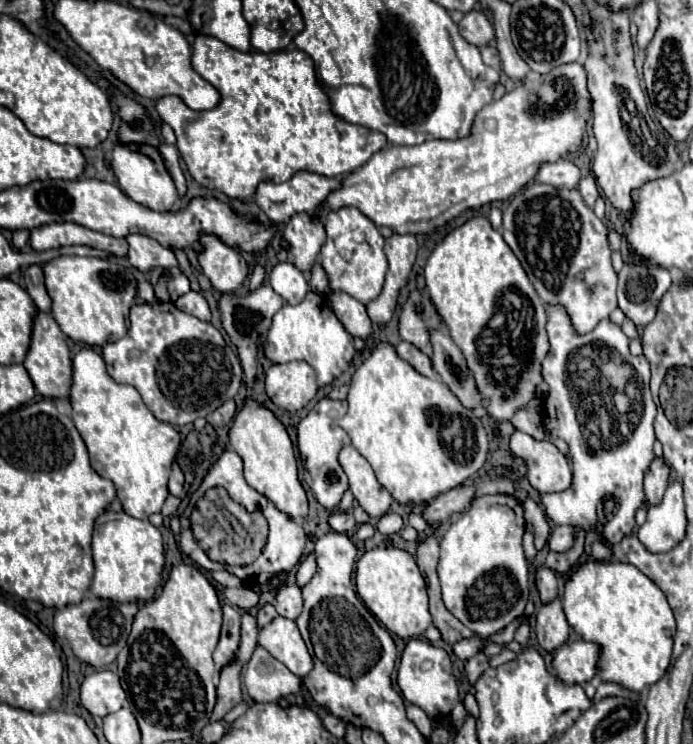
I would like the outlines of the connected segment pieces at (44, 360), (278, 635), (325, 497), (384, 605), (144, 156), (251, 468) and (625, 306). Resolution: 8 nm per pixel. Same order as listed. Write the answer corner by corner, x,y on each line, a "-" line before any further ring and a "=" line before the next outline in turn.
43,311
37,313
35,325
33,325
33,337
31,337
31,347
25,357
25,369
35,385
35,391
43,397
59,399
59,401
69,401
69,391
71,391
71,377
73,377
73,365
69,357
69,347
65,343
65,337
57,325
57,321
51,315
45,315
=
275,617
271,623
267,623
259,631
259,645
297,677
305,677
311,671
311,657
293,619
=
323,397
317,401
317,405
307,413
305,419
301,419
301,423
297,425
297,445
299,445
299,453
301,459
305,463
305,481
311,487
311,491
315,493
317,501
333,511
339,501
343,499
343,493
349,489
347,483
347,475
343,471
343,467
337,461
337,455
341,451
341,447
349,445
351,439
349,435
339,427
339,419
347,413
347,401
339,401
339,399
329,399
=
375,547
367,551
357,561
355,583
357,583
357,595
393,635
401,639
419,637
431,625
425,581
421,577
415,559
407,551
395,547
=
125,143
115,145
111,153
111,169
119,181
119,187
125,195
129,195
135,203
153,209
153,211
173,211
173,205
177,201
177,189
173,185
171,175
167,173
165,161
161,153
151,145
137,145
137,143
=
247,399
229,429
229,445
243,459
245,479
255,491
263,493
269,501
275,503
277,509
283,509
283,513
291,515
293,519
301,519
307,515
307,495
297,477
293,443
283,423
273,415
273,411
269,411
257,401
=
627,263
619,273
617,299
619,309
637,325
645,327
655,317
659,297
671,287
671,275
657,265

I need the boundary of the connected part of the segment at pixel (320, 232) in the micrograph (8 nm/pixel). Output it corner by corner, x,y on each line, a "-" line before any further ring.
295,213
283,229
283,237
291,245
293,263
307,273
317,261
317,253
325,241
325,227
313,213

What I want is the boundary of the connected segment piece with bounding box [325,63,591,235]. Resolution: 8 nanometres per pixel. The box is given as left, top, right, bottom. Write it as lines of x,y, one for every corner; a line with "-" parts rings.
581,63
561,65
547,75
529,75
523,85
505,93
499,101
485,105
477,113
471,133
465,139
431,139
413,147
387,145
363,167
347,175
341,189
333,191
325,205
329,209
341,209
345,205
357,207
375,225
387,225
397,233
431,233
465,209
511,199
535,177
543,161
557,161
571,151
579,151
589,117
591,97
587,93
587,73
583,73

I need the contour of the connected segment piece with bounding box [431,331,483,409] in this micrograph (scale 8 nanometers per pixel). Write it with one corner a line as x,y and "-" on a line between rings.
431,331
433,343
433,367
441,381
451,389
451,393
463,403
467,409
481,409
483,395
475,385
475,375
465,363
461,349
453,343
449,333

